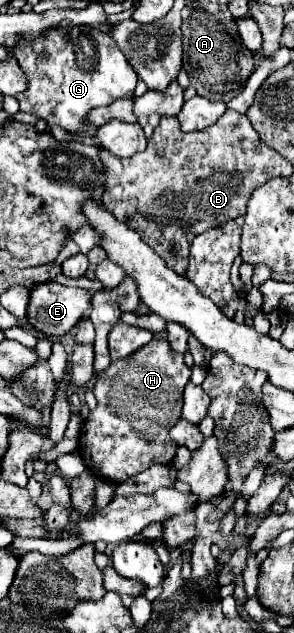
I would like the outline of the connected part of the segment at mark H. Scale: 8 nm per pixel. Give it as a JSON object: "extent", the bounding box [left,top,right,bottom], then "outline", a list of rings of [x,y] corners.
{"extent":[78,339,190,483],"outline":[[[158,339],[136,351],[136,355],[114,361],[106,371],[98,373],[94,383],[98,405],[86,417],[78,437],[78,451],[86,467],[104,481],[124,483],[156,463],[170,465],[178,447],[168,431],[180,421],[182,391],[188,381],[190,369],[184,357],[176,355],[168,341]]]}

